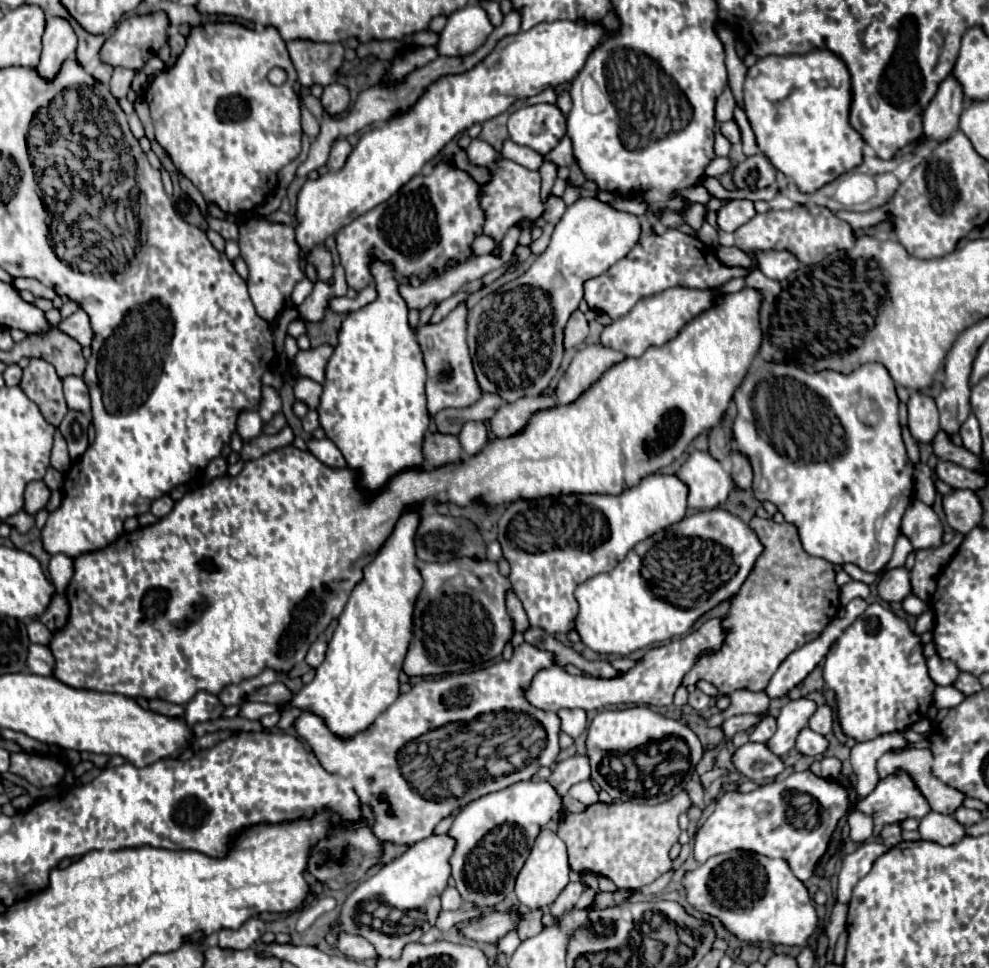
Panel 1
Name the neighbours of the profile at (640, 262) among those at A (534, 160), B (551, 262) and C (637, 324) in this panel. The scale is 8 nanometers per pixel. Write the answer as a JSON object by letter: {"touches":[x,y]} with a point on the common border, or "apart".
{"A":"apart","B":{"touches":[614,263]},"C":{"touches":[658,293]}}

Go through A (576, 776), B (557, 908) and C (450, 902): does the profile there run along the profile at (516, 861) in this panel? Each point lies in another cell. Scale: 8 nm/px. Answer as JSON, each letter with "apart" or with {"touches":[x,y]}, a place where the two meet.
{"A":{"touches":[555,789]},"B":"apart","C":{"touches":[459,895]}}

